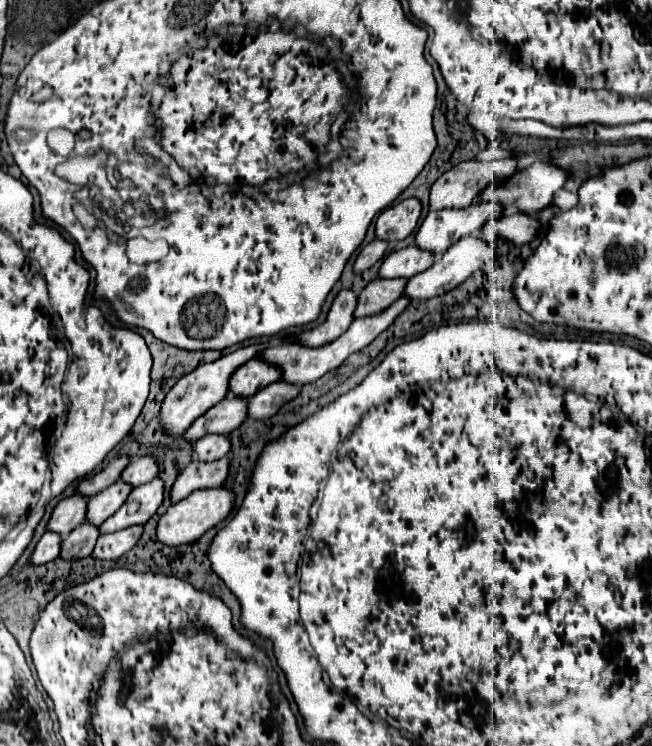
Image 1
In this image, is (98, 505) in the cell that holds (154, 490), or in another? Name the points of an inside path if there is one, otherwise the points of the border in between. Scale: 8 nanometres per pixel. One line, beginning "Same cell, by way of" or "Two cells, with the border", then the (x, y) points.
Two cells, with the border (99, 527), (109, 516), (112, 516), (121, 508), (129, 497), (132, 487)

